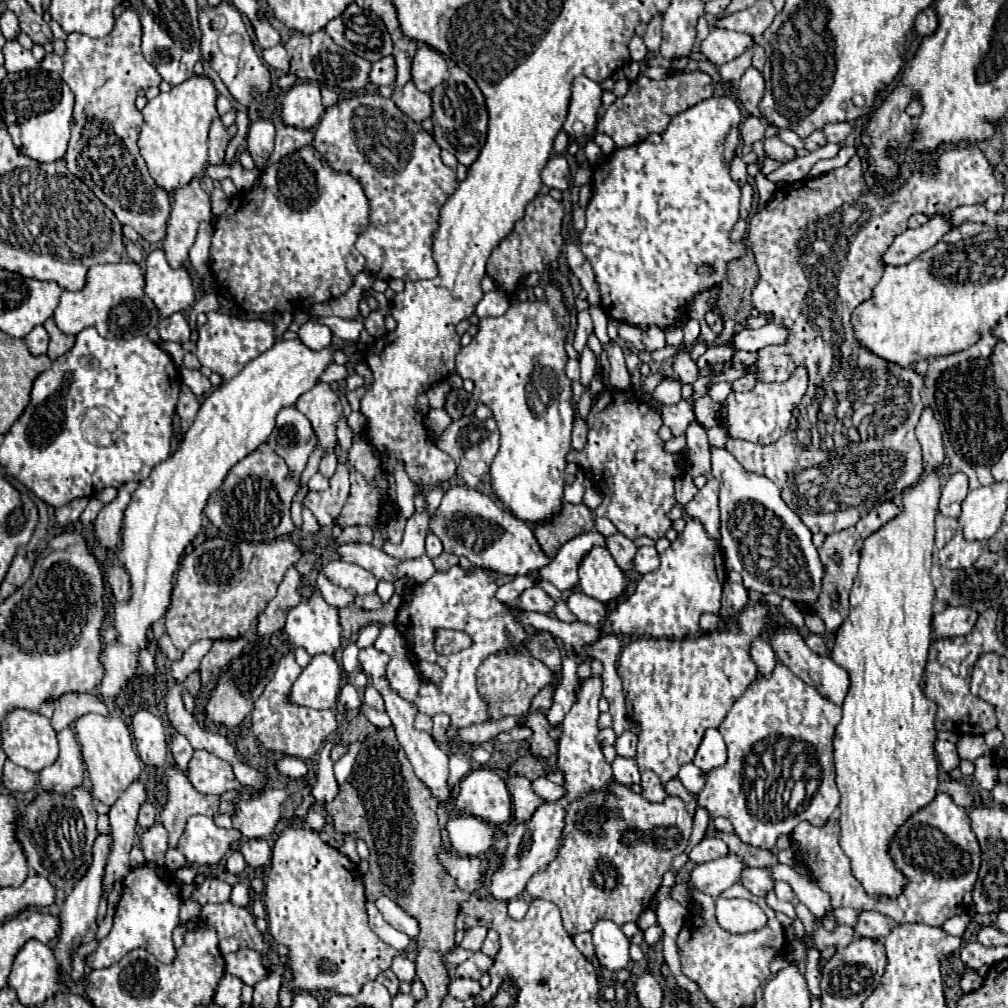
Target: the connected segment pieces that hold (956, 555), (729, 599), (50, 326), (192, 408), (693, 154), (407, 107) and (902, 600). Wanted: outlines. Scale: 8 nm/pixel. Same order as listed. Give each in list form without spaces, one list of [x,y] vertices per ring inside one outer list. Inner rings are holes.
[[[957,531],[955,537],[937,551],[937,563],[947,569],[967,569],[977,561],[981,547],[983,543],[967,543],[961,531]]]
[[[727,581],[723,585],[723,611],[725,617],[735,617],[747,605],[747,589],[743,585]]]
[[[47,319],[47,321],[43,323],[43,327],[45,327],[47,333],[49,333],[49,351],[47,351],[47,357],[49,357],[51,361],[55,361],[55,359],[59,359],[61,355],[65,355],[65,353],[73,347],[75,339],[69,337],[69,335],[63,335],[63,333],[55,327],[55,321],[53,321],[53,319]]]
[[[181,385],[179,403],[177,403],[177,415],[181,417],[181,431],[187,431],[187,427],[191,427],[199,411],[199,405],[201,405],[199,397],[187,385]]]
[[[713,95],[711,99],[697,103],[695,107],[689,107],[687,111],[675,115],[667,129],[663,131],[663,139],[661,143],[649,143],[649,141],[639,141],[631,147],[621,147],[615,149],[611,155],[603,157],[599,163],[595,163],[593,167],[593,177],[591,177],[591,187],[593,187],[593,195],[591,201],[585,209],[587,215],[587,225],[585,229],[579,233],[577,237],[577,245],[583,251],[583,255],[591,261],[593,273],[595,273],[595,281],[599,285],[599,293],[601,293],[601,309],[605,311],[607,317],[627,323],[631,327],[639,327],[639,329],[649,329],[649,327],[659,327],[659,329],[669,329],[675,327],[677,323],[681,323],[683,319],[689,321],[689,303],[693,301],[693,297],[705,289],[711,289],[719,283],[723,283],[725,275],[727,275],[727,263],[733,259],[741,259],[745,257],[745,241],[731,241],[731,229],[739,219],[739,197],[741,197],[741,189],[739,185],[731,179],[729,175],[729,167],[731,161],[735,157],[735,149],[739,145],[739,123],[741,123],[741,111],[737,107],[737,103],[725,95]],[[701,263],[709,263],[715,271],[709,277],[703,277],[697,273],[697,265]]]
[[[411,81],[405,83],[403,87],[395,85],[391,99],[405,115],[415,119],[415,123],[421,123],[425,117],[429,117],[433,113],[431,111],[431,95],[421,93]]]
[[[925,469],[921,479],[907,487],[903,491],[903,503],[901,503],[901,513],[897,517],[893,517],[889,523],[885,523],[881,529],[877,529],[875,533],[871,533],[865,543],[863,543],[863,549],[861,549],[861,563],[859,563],[859,575],[853,583],[853,589],[849,593],[849,617],[843,621],[843,625],[839,627],[839,631],[835,633],[835,645],[833,645],[833,651],[831,651],[831,659],[841,665],[843,669],[849,671],[849,677],[851,677],[851,685],[849,685],[849,693],[845,697],[845,703],[843,703],[843,719],[841,723],[837,725],[837,731],[835,731],[835,739],[833,739],[833,747],[835,747],[835,771],[837,771],[837,789],[841,793],[841,801],[839,801],[839,827],[841,827],[841,833],[839,833],[839,845],[841,849],[845,851],[845,855],[851,859],[851,871],[855,875],[855,879],[863,885],[865,893],[873,899],[881,899],[881,897],[889,897],[889,899],[895,899],[901,895],[901,891],[905,889],[905,885],[909,883],[907,877],[895,867],[895,861],[889,853],[889,847],[891,847],[891,839],[895,837],[895,833],[899,831],[899,827],[913,815],[917,813],[919,809],[923,809],[925,805],[929,805],[935,795],[937,795],[937,759],[935,759],[935,749],[933,749],[933,743],[935,743],[935,711],[937,711],[937,705],[925,695],[923,691],[923,673],[925,673],[925,663],[927,663],[927,649],[931,645],[931,619],[933,619],[933,613],[931,613],[931,605],[933,605],[933,599],[935,599],[935,587],[933,587],[933,581],[931,581],[931,555],[933,555],[933,539],[935,539],[935,515],[937,515],[937,505],[939,505],[939,497],[941,497],[941,475],[937,469]]]

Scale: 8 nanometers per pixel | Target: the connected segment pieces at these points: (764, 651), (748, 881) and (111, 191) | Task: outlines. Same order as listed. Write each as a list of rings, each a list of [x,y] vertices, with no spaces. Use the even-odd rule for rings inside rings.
[[[763,637],[763,639],[757,639],[753,645],[751,645],[751,657],[755,659],[757,667],[759,667],[759,673],[761,675],[769,675],[775,667],[775,653],[769,645],[769,639]]]
[[[747,867],[747,871],[743,871],[741,883],[757,897],[765,897],[775,887],[769,869],[753,869],[753,867]]]
[[[133,9],[115,19],[113,31],[103,39],[71,33],[63,53],[63,81],[75,95],[71,139],[65,155],[67,169],[79,177],[101,203],[105,203],[123,225],[131,225],[145,241],[159,243],[165,237],[171,213],[169,193],[151,183],[149,171],[139,155],[137,135],[143,125],[135,107],[137,91],[161,83],[161,75],[141,53],[141,23]]]

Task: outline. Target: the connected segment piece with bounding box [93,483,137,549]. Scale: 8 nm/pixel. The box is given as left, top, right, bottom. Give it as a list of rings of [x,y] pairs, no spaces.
[[[125,483],[123,487],[119,487],[117,499],[113,499],[109,505],[105,505],[99,511],[99,515],[93,523],[93,533],[95,533],[95,539],[101,547],[113,549],[117,545],[119,529],[121,529],[121,521],[123,521],[123,511],[125,511],[131,491],[135,491],[135,487],[137,487],[137,483]]]

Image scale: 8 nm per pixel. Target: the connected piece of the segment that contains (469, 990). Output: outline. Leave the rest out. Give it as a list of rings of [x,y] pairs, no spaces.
[[[455,977],[449,983],[449,995],[453,995],[455,999],[469,999],[473,995],[477,995],[481,991],[479,981],[475,979],[467,979],[467,977]]]

